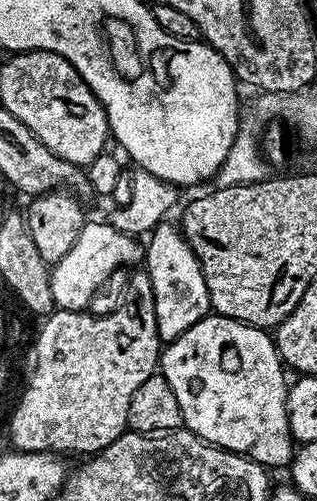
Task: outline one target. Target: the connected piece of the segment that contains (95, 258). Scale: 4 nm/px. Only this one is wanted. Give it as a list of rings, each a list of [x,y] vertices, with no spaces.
[[[86,223],[79,231],[79,239],[75,239],[75,247],[71,247],[71,251],[67,251],[67,255],[63,255],[63,259],[59,259],[57,265],[52,266],[49,274],[49,282],[51,283],[51,295],[53,303],[57,309],[70,309],[76,313],[88,310],[89,305],[93,301],[93,296],[100,291],[105,285],[105,280],[116,271],[120,265],[133,265],[142,260],[143,249],[139,244],[136,245],[134,238],[127,233],[120,233],[118,229],[113,228],[108,223],[102,225],[93,225]]]

